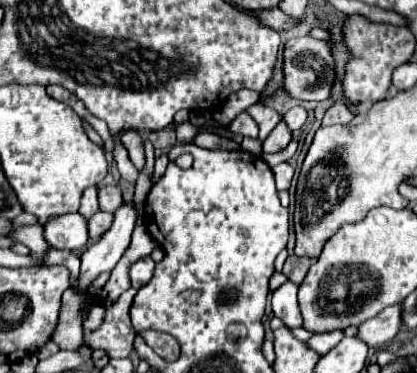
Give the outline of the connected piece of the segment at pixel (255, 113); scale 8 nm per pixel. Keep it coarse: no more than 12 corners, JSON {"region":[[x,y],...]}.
{"region":[[254,103],[246,113],[258,123],[262,142],[280,121],[274,109]]}

